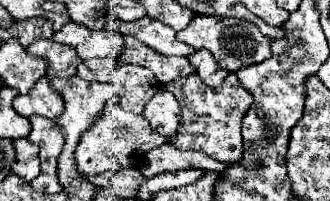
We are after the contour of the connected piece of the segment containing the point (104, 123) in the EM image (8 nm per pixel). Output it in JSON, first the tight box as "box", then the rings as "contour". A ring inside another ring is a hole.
{"box":[75,101,167,175],"contour":[[[109,101],[103,113],[93,121],[93,125],[81,135],[75,149],[75,165],[83,175],[99,175],[103,171],[117,171],[123,167],[139,167],[145,153],[163,145],[167,139],[155,133],[143,115],[123,111],[119,103]]]}

